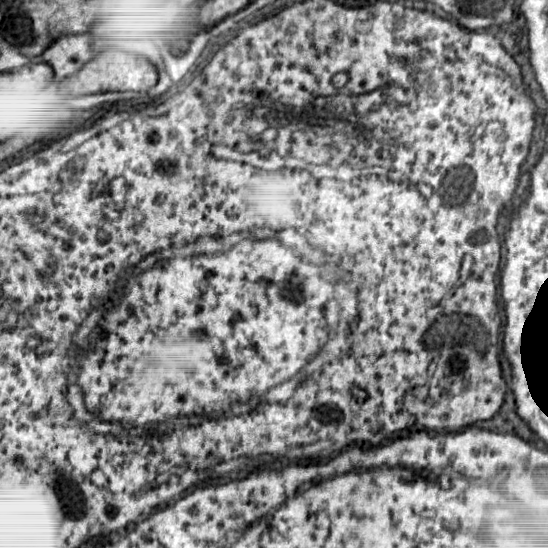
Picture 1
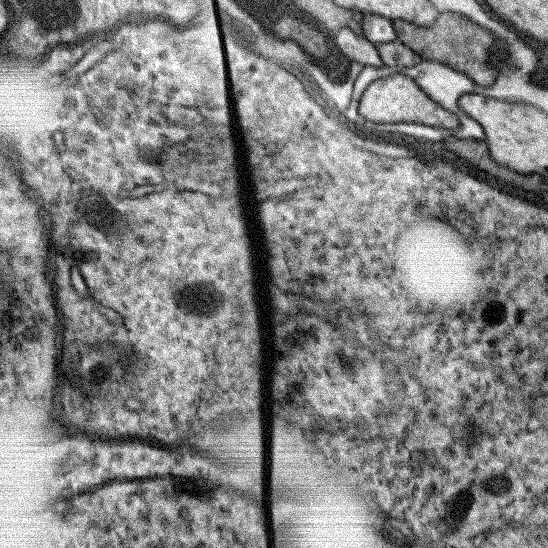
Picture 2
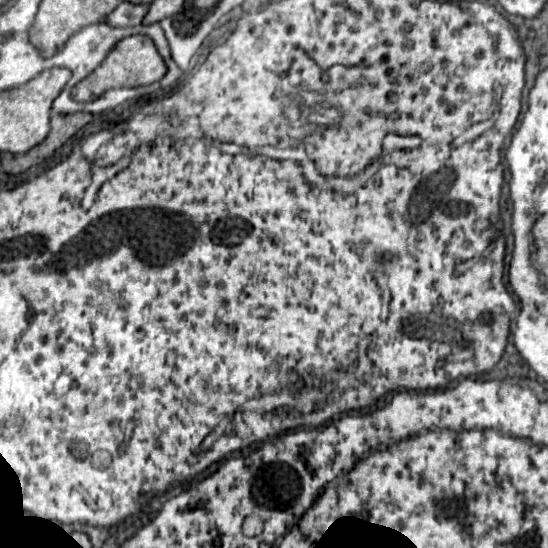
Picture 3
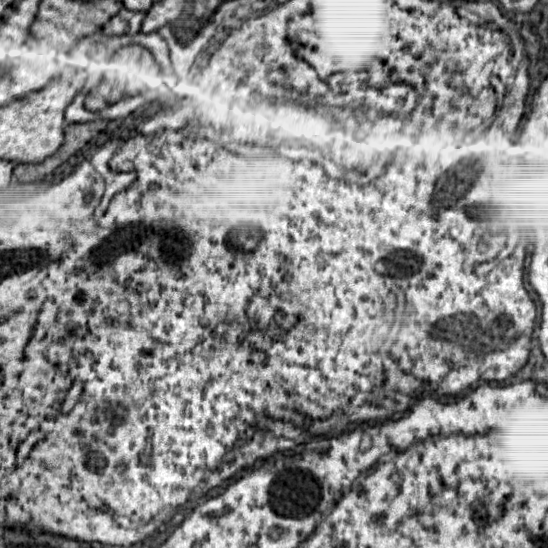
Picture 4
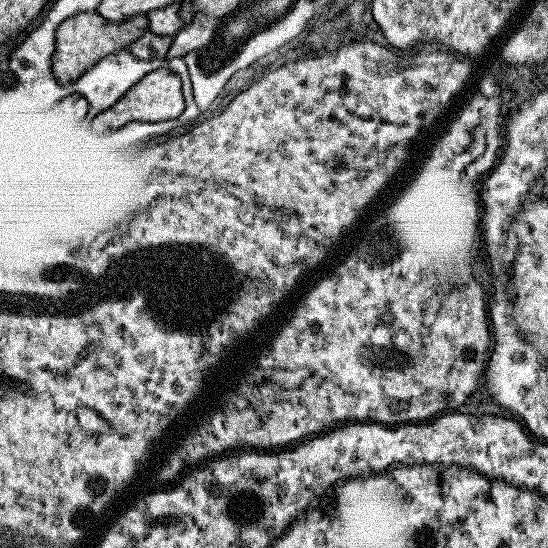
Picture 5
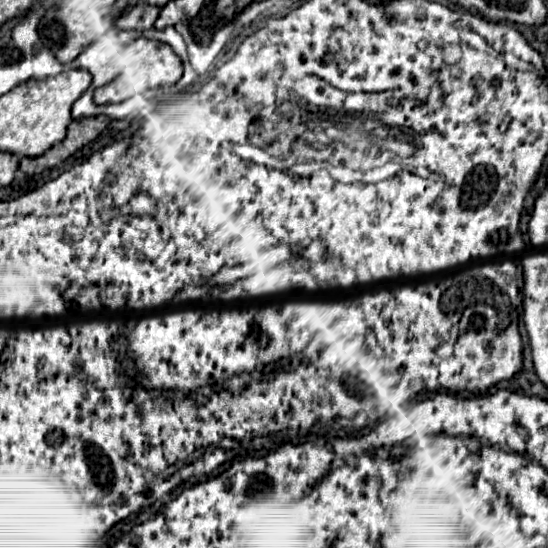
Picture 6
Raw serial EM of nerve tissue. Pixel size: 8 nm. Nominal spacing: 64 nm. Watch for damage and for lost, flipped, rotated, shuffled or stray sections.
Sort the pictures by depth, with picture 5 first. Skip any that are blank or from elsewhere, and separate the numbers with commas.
5, 3, 4, 2, 6, 1

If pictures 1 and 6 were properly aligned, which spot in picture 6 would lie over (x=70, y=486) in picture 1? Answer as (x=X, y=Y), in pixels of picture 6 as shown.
(x=106, y=467)

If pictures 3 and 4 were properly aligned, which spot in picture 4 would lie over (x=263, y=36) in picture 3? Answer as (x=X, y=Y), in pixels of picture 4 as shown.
(x=262, y=41)

